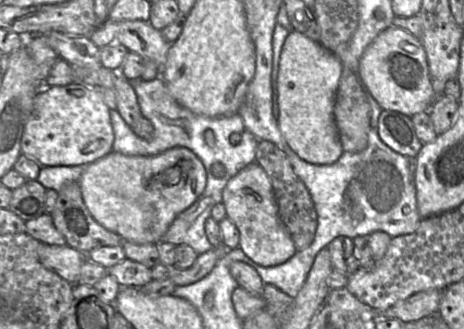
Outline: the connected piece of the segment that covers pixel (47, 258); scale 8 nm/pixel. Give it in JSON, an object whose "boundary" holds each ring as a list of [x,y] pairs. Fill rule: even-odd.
{"boundary":[[[41,243],[38,247],[38,256],[45,268],[55,272],[70,284],[78,284],[80,269],[87,254],[68,245]]]}

